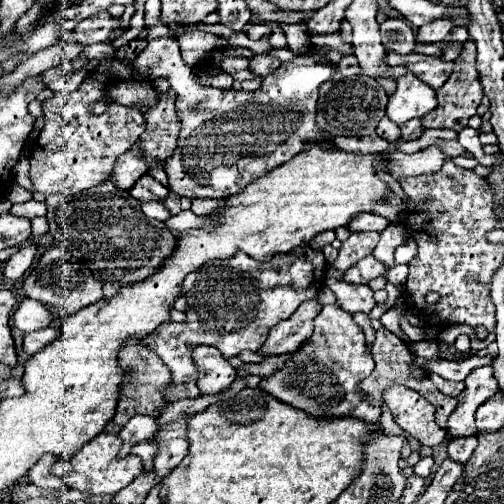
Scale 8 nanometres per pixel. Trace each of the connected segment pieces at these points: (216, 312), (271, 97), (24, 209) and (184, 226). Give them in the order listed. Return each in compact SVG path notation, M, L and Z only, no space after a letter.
M306 246L302 247L302 251L292 250L288 254L276 254L272 260L268 262L258 262L254 258L248 258L244 252L236 252L232 258L228 260L210 260L208 264L204 264L204 268L190 272L188 278L184 278L184 296L188 302L186 308L186 320L184 322L164 322L160 324L160 328L156 332L150 332L144 338L144 346L150 348L152 352L156 352L160 356L160 360L164 360L164 364L168 366L170 374L172 374L172 382L164 388L164 400L168 402L178 402L182 398L198 398L200 390L196 388L196 376L198 372L192 370L192 350L198 344L208 344L208 346L216 346L226 358L228 356L238 356L242 350L258 350L262 348L262 344L268 338L268 330L278 324L280 320L290 318L296 308L300 306L300 302L314 298L320 288L324 286L324 272L326 272L326 262L322 252L314 252L308 250L305 252Z
M174 36L166 38L148 38L146 48L132 62L133 79L154 80L158 76L166 76L170 80L172 90L176 92L176 108L180 112L180 136L176 144L176 152L164 162L164 170L168 176L168 188L178 196L194 198L228 198L238 194L252 180L268 174L276 166L282 166L292 156L296 156L302 146L310 140L326 142L330 138L328 132L316 126L316 100L318 88L332 76L332 64L318 64L310 56L296 56L290 64L280 64L276 72L264 78L262 86L254 92L246 90L220 90L220 88L204 88L192 68L188 68L180 58L180 46Z
M30 200L30 202L24 202L24 204L14 204L12 214L20 214L20 216L28 216L28 218L46 216L46 202Z
M182 210L176 216L170 216L164 222L170 230L190 230L190 228L202 228L202 230L214 230L218 226L218 222L210 220L210 218L200 218L190 210Z

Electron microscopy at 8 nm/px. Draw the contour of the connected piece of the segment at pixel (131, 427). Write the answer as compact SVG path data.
M136 414L128 420L126 426L120 428L118 432L118 438L122 440L122 448L120 448L120 458L128 456L130 454L130 448L142 440L148 440L152 438L156 430L156 420L152 416L142 416L142 414Z

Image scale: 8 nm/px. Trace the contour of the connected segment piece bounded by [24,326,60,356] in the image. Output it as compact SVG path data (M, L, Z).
M54 326L30 332L24 336L24 352L28 356L34 356L36 352L40 352L44 346L48 346L58 336L60 336L60 328L54 328Z

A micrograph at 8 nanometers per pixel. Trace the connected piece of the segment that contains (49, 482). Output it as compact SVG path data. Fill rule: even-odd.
M52 454L40 458L40 460L30 468L30 472L28 472L30 482L36 484L36 486L42 488L42 490L58 492L58 490L64 486L64 482L62 482L58 476L52 474L52 464L54 464L54 462L56 462L56 458L54 458Z

